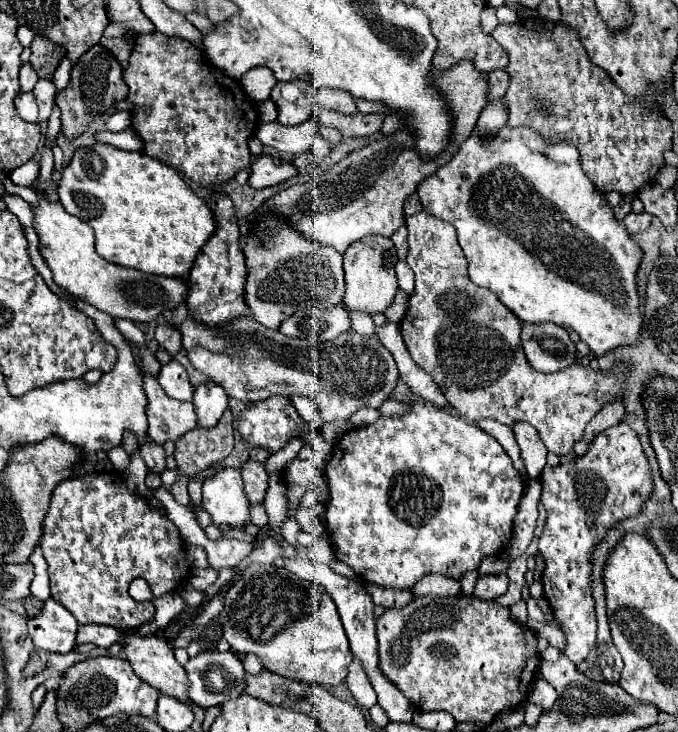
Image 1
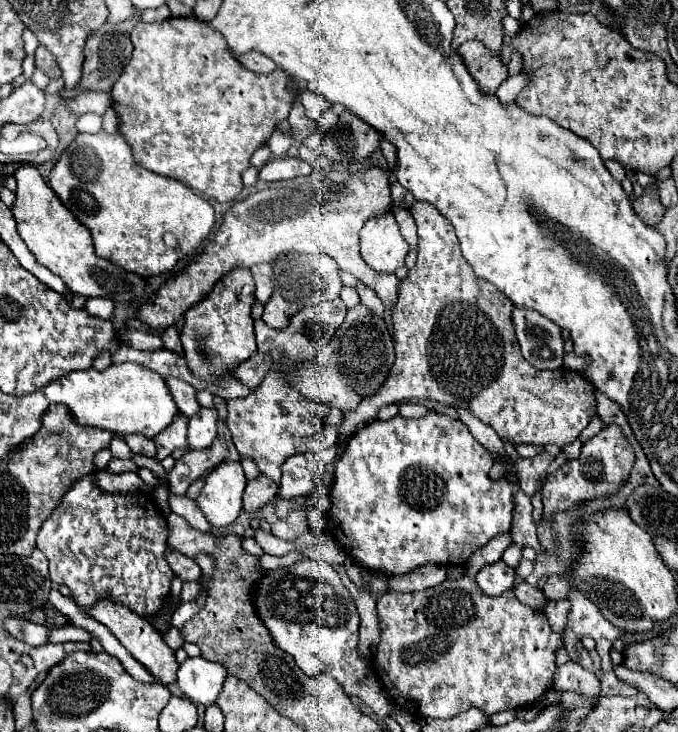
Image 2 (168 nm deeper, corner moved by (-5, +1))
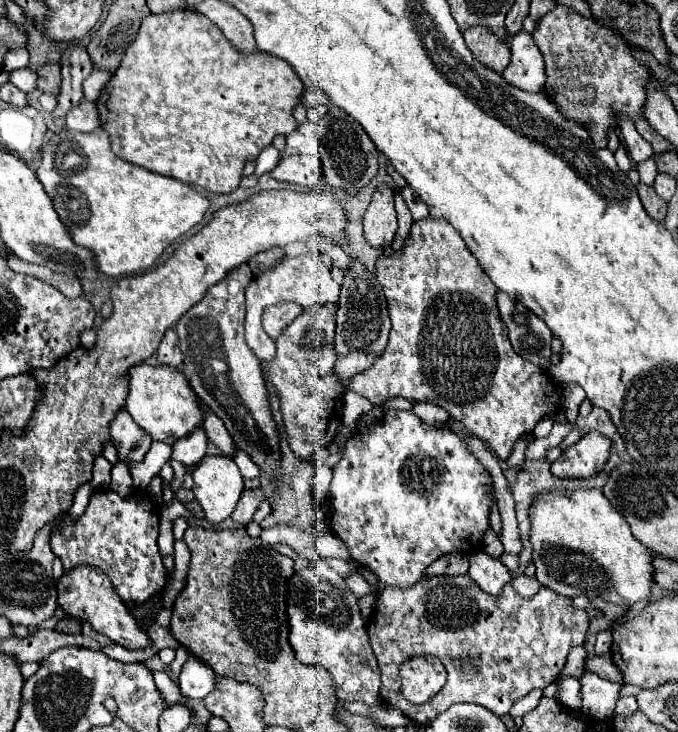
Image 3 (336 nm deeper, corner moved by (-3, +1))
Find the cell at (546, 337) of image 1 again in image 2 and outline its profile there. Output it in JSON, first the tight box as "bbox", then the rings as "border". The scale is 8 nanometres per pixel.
{"bbox":[513,309,565,369],"border":[[[513,309],[513,325],[523,357],[537,369],[559,369],[563,365],[565,341],[559,325],[537,311]]]}

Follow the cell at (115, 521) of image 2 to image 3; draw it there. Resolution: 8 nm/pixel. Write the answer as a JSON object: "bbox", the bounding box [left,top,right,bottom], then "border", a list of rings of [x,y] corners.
{"bbox":[51,489,167,603],"border":[[[137,489],[129,497],[119,497],[115,491],[97,491],[77,521],[59,525],[51,535],[51,549],[61,557],[65,571],[77,565],[93,565],[111,579],[115,593],[123,601],[143,603],[161,593],[167,583],[167,569],[157,547],[157,531],[159,515],[147,491]]]}

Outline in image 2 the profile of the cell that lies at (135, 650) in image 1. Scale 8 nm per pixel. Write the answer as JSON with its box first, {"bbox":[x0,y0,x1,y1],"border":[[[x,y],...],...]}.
{"bbox":[87,599,179,685],"border":[[[107,599],[105,601],[99,601],[95,607],[91,607],[91,611],[87,611],[93,619],[97,619],[99,623],[103,623],[117,639],[119,643],[141,663],[145,665],[145,669],[163,685],[171,685],[177,681],[177,667],[179,663],[175,661],[175,651],[171,651],[163,639],[163,635],[143,617],[139,617],[137,613],[125,609],[125,607],[119,607],[117,603],[109,603]]]}

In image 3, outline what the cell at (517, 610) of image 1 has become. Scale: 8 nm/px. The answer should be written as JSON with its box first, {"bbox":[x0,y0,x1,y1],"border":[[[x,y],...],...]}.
{"bbox":[513,575,541,597],"border":[[[519,575],[519,577],[513,577],[513,589],[521,595],[521,597],[533,597],[541,585],[535,577],[527,577],[527,575]]]}

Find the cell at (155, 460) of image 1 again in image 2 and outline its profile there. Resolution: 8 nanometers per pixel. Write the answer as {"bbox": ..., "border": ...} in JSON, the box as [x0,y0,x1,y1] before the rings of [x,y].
{"bbox":[125,435,157,457],"border":[[[131,435],[131,437],[125,437],[125,441],[133,453],[139,453],[145,457],[155,457],[155,453],[157,453],[153,439],[145,439],[143,435]]]}

